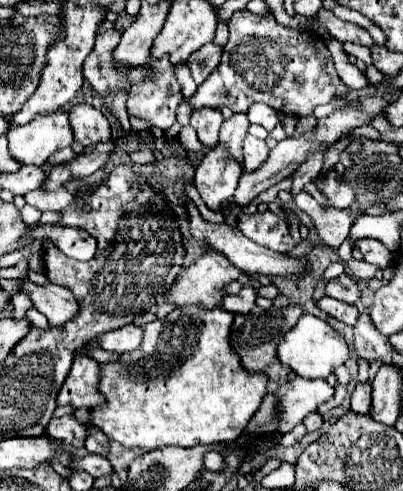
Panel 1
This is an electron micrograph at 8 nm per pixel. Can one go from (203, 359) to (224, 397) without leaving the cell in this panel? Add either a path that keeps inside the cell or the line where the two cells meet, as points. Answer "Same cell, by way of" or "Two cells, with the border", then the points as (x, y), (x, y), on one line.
Same cell, by way of (215, 380)

